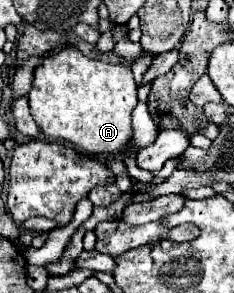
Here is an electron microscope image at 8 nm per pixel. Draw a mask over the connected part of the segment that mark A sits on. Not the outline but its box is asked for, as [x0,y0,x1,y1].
[29,46,137,154]

